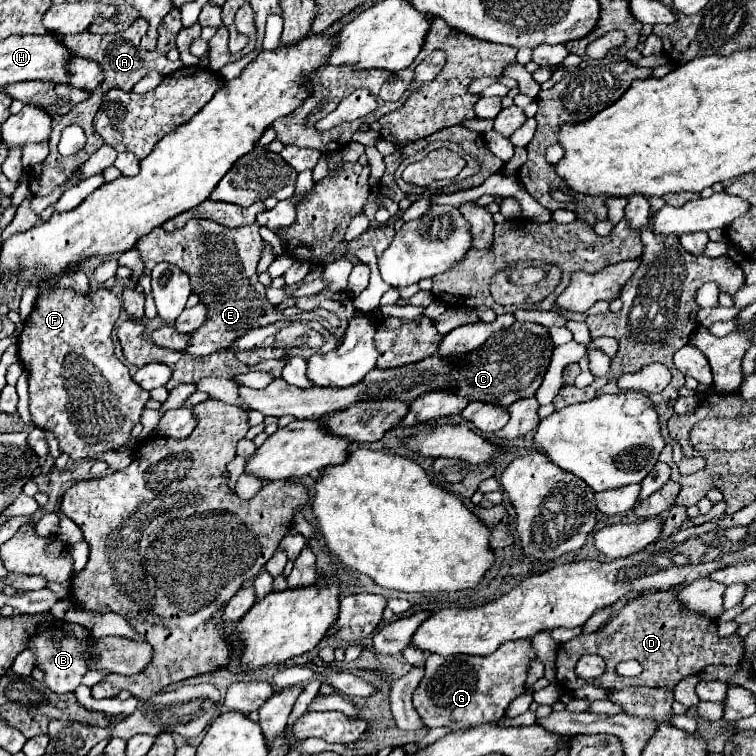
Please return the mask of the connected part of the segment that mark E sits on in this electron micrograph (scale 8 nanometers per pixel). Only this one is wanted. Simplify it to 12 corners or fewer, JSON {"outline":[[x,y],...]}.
{"outline":[[190,220],[136,248],[150,272],[176,264],[210,316],[192,356],[285,321],[256,266],[258,224]]}

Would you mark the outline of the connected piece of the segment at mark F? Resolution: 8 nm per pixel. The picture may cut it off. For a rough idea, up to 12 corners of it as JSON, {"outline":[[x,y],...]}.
{"outline":[[40,284],[18,340],[30,418],[72,460],[132,446],[150,398],[120,300]]}

